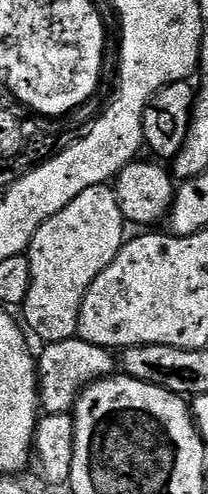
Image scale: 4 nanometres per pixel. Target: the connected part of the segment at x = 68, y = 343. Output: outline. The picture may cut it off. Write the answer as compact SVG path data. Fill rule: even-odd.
M80 338L45 344L39 352L39 404L48 414L72 413L81 391L115 372L115 356L103 346L95 346Z

